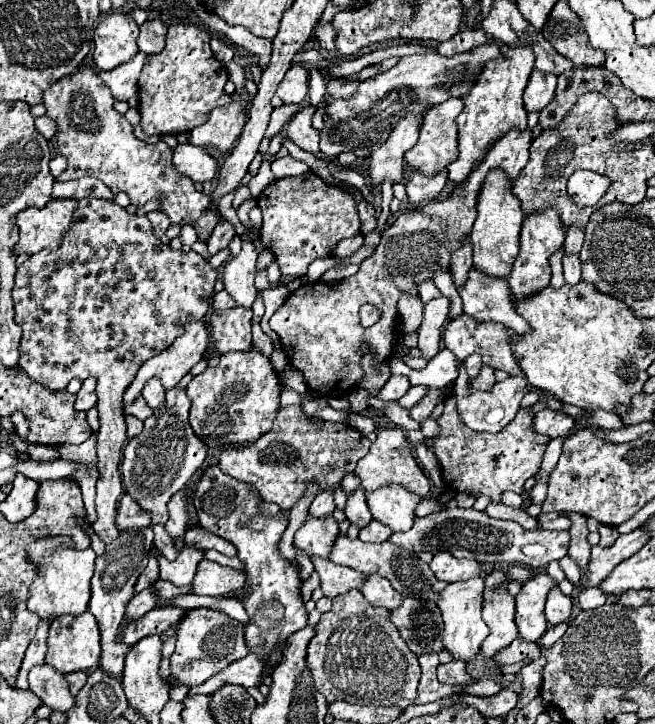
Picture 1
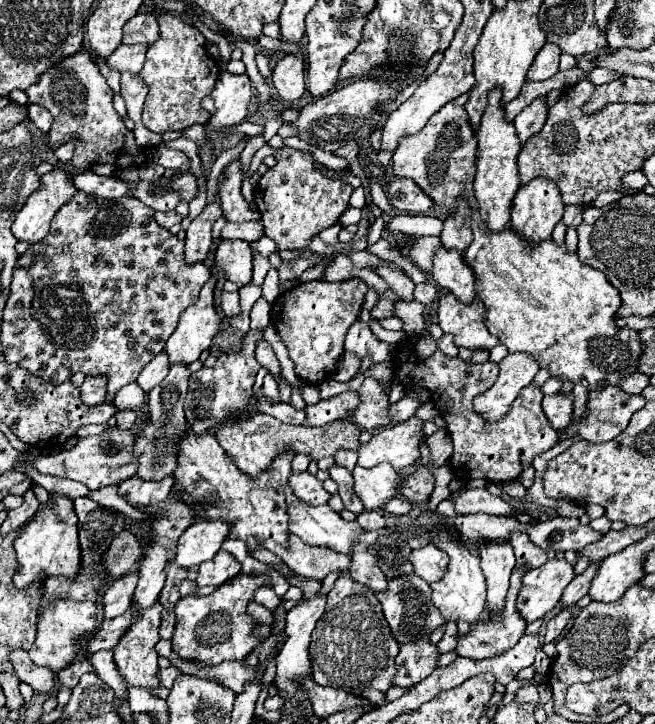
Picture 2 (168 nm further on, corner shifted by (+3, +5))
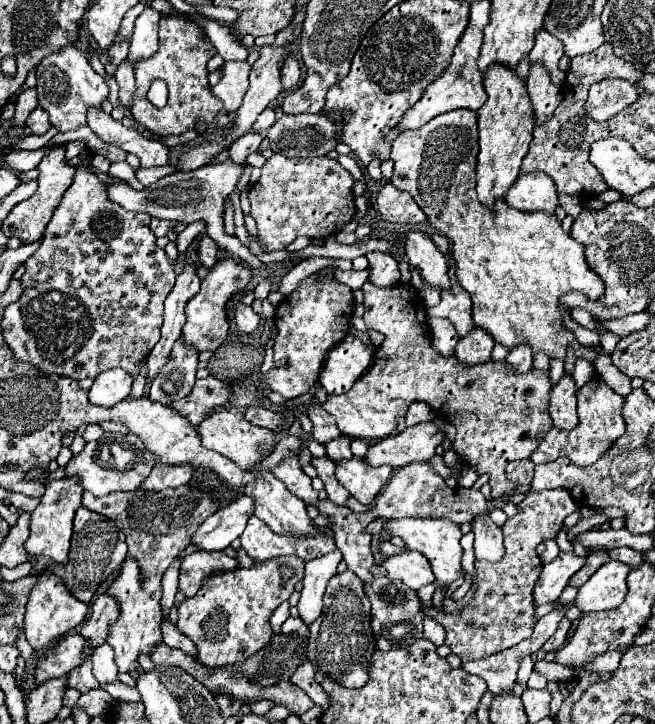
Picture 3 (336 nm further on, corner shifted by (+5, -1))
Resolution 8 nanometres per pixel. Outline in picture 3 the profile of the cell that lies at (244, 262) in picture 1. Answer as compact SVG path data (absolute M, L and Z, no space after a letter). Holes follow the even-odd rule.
M201 236L195 246L195 254L197 254L197 264L211 268L219 258L219 246L209 236Z

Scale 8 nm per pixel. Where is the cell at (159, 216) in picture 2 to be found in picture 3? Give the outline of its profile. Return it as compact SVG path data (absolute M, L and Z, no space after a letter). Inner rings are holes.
M151 218L151 232L153 232L157 238L159 238L159 236L165 236L173 226L175 226L175 224L169 222L169 220L155 220L155 218Z

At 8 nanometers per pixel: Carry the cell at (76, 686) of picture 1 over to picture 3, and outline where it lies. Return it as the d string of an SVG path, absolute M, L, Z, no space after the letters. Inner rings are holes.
M89 658L81 666L77 666L73 672L67 674L67 684L69 684L69 688L79 690L81 694L99 688L99 682L91 672L91 660Z

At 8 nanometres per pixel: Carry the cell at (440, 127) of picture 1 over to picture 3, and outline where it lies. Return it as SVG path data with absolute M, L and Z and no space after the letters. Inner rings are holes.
M471 110L445 112L445 114L437 116L437 118L433 118L429 124L417 128L417 130L405 130L405 132L401 132L401 134L395 138L395 142L393 142L393 152L391 152L391 160L395 162L395 170L393 170L393 176L391 176L391 184L397 186L399 190L409 192L409 194L413 196L413 200L419 204L419 208L427 214L429 224L431 224L439 234L443 234L443 236L449 238L449 242L451 242L451 254L453 254L455 266L457 266L457 280L459 280L459 284L469 292L469 296L471 296L471 300L473 300L473 322L475 322L477 326L481 326L483 330L487 330L487 332L493 336L495 342L501 342L501 344L507 346L507 348L511 348L511 346L515 346L515 344L521 344L521 342L529 342L529 346L533 348L535 354L537 354L539 350L543 350L547 356L555 356L555 358L565 358L565 348L567 348L567 346L573 346L575 352L577 352L577 358L585 358L585 360L589 360L589 362L595 362L595 358L597 358L595 352L589 350L589 348L583 348L583 346L575 340L575 336L573 336L569 330L563 328L561 316L563 316L563 312L569 312L569 308L561 306L561 304L559 304L559 298L561 298L563 294L567 294L567 292L575 292L575 290L577 290L577 292L583 292L587 298L593 298L593 300L595 300L595 298L603 296L603 292L605 292L605 286L603 286L601 278L587 266L585 254L583 254L583 246L581 246L577 240L573 240L573 238L561 228L561 222L557 220L555 214L545 214L545 212L521 212L521 210L515 210L515 208L507 206L507 202L505 202L503 198L499 200L499 206L493 206L493 210L489 210L487 206L481 206L481 204L479 204L479 198L477 198L477 192L475 192L477 152L479 152L479 144L477 144L477 114L471 112Z

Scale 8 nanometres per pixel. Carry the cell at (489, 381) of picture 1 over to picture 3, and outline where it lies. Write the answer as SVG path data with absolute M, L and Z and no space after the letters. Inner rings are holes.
M371 280L363 284L363 306L365 306L365 324L367 328L379 330L385 340L375 350L371 368L355 382L355 386L341 396L327 396L323 408L335 416L337 428L341 434L361 438L361 440L381 440L396 430L399 418L405 416L405 410L411 402L427 402L439 416L451 416L457 428L457 436L453 442L453 450L463 458L465 464L475 466L479 474L489 474L493 500L505 496L505 492L513 492L517 484L509 482L505 476L505 466L511 460L529 458L531 452L541 442L541 434L547 432L553 424L547 412L549 390L553 388L547 370L529 370L529 374L517 374L505 360L501 362L483 362L481 366L461 366L455 356L441 356L431 346L429 326L425 320L425 304L421 302L421 294L417 288L407 284L395 284L389 288L373 286Z

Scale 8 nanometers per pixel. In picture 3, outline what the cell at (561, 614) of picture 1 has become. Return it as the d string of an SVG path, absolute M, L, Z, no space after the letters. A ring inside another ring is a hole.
M563 618L561 620L561 626L557 628L557 632L543 644L543 652L557 652L563 644L565 644L565 640L567 640L567 632L569 632L569 628L571 628L571 622L567 620L567 618Z

